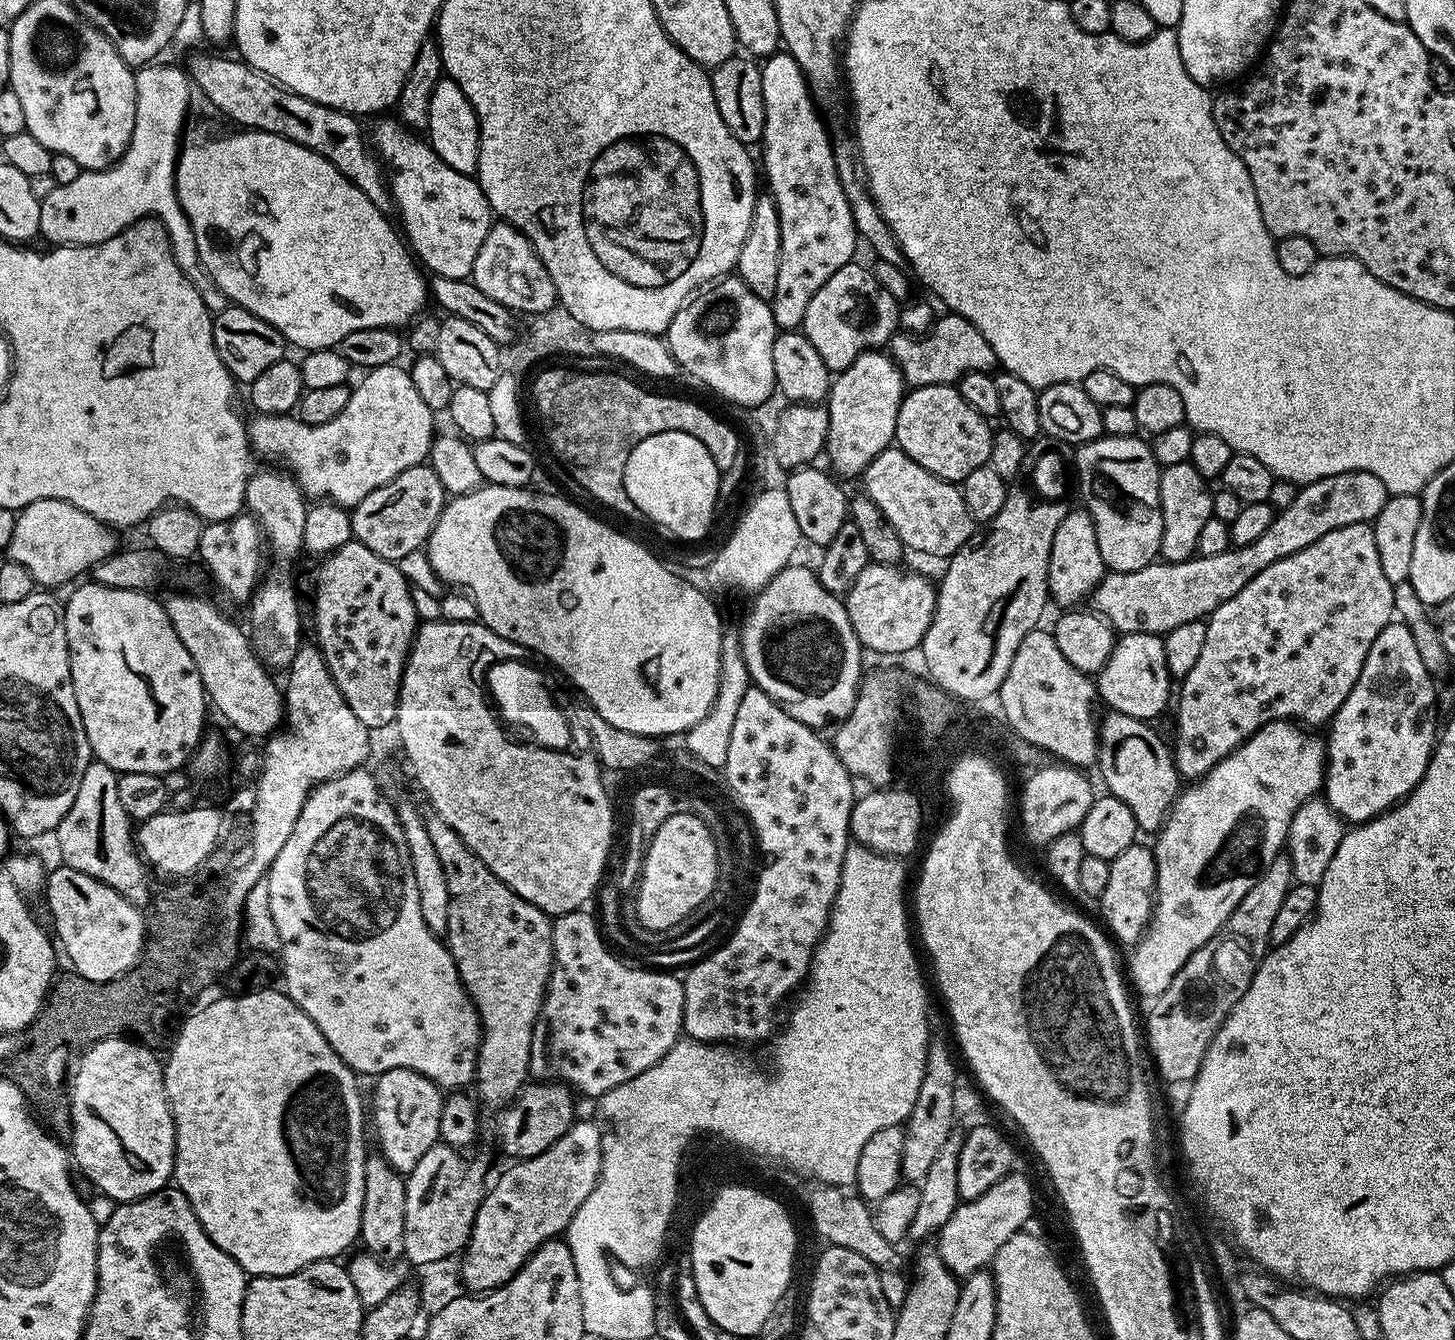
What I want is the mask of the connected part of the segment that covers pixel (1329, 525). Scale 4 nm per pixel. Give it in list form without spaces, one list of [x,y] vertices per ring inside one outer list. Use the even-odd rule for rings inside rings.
[[[1369,472],[1334,474],[1303,485],[1298,498],[1294,498],[1290,506],[1279,509],[1273,515],[1270,526],[1266,526],[1266,534],[1250,542],[1250,546],[1233,546],[1222,554],[1209,556],[1196,554],[1191,560],[1157,562],[1142,566],[1142,570],[1105,571],[1100,585],[1090,597],[1091,611],[1103,616],[1117,633],[1164,636],[1186,622],[1211,616],[1222,602],[1230,602],[1230,598],[1234,598],[1234,594],[1238,594],[1250,578],[1258,578],[1266,566],[1274,566],[1274,562],[1290,558],[1290,554],[1298,554],[1298,550],[1306,550],[1306,546],[1318,542],[1322,534],[1330,534],[1330,530],[1338,530],[1342,526],[1375,520],[1388,498],[1382,478],[1374,478],[1374,474]]]

